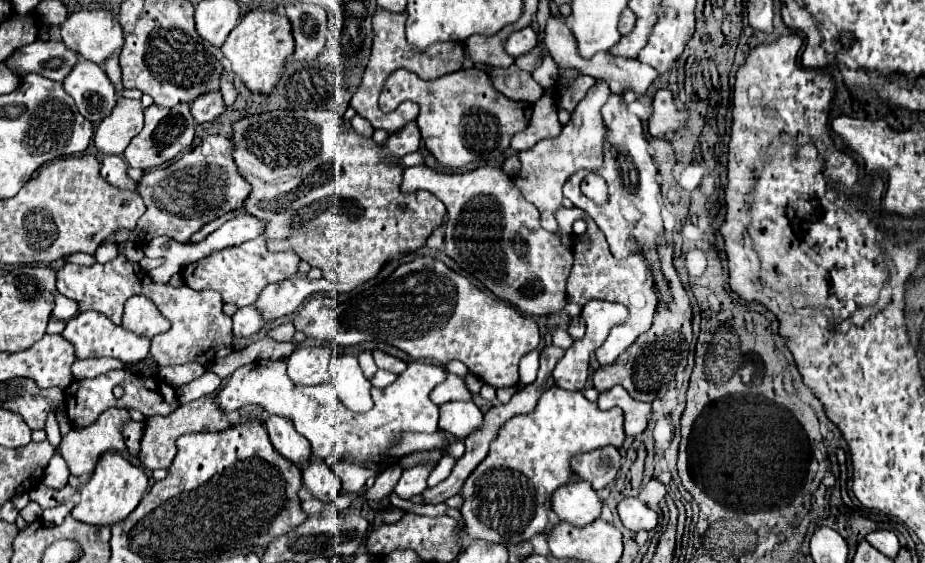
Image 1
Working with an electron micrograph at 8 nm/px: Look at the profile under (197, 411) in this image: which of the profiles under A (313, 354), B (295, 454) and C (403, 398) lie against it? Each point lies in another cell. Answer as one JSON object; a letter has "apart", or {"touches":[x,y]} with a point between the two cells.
{"A":"apart","B":"apart","C":{"touches":[218,405]}}

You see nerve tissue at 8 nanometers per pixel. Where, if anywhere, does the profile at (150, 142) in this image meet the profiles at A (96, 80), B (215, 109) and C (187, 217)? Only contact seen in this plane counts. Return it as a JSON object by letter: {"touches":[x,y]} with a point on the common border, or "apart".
{"A":"apart","B":{"touches":[192,115]},"C":{"touches":[153,168]}}

